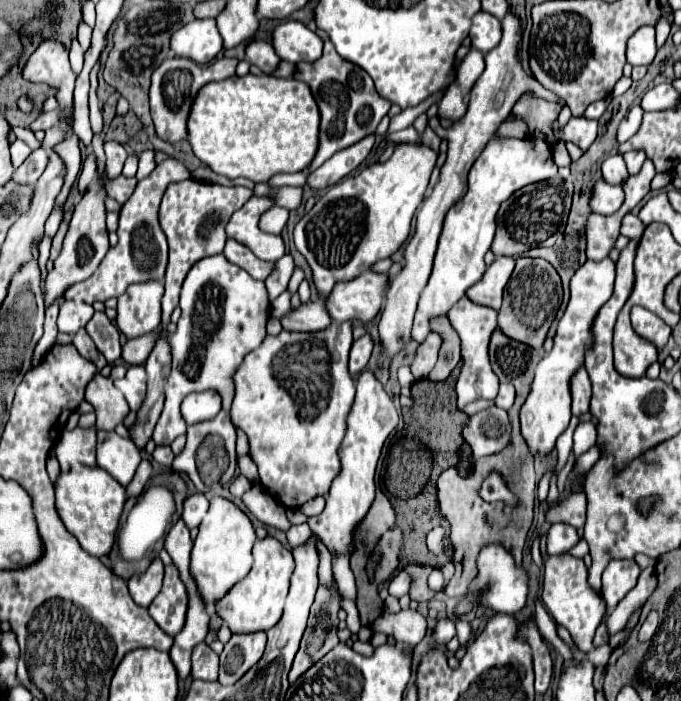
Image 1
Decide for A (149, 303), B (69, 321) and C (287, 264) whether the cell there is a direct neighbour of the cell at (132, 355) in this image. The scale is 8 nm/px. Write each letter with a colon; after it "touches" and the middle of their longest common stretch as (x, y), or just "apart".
A: touches (143, 334)
B: apart
C: touches (266, 292)

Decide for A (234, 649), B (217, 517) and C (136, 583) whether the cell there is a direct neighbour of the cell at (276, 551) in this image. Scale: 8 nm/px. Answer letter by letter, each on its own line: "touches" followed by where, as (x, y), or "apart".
A: touches (249, 632)
B: touches (234, 584)
C: apart

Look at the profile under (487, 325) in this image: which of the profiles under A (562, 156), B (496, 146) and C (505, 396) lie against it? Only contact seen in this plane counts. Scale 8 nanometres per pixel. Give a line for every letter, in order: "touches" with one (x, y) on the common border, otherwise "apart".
A: apart
B: touches (454, 304)
C: touches (497, 391)

